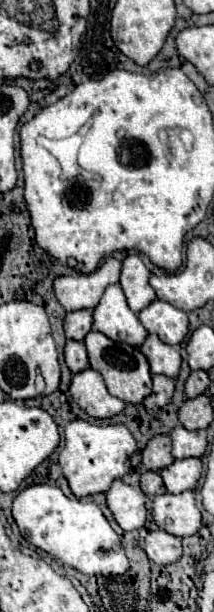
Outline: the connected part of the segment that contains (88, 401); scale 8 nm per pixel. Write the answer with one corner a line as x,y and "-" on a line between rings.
87,368
79,374
75,374
71,380
69,392
71,392
73,400
93,418
111,418
111,416
123,412
123,408
125,408
123,400
119,400
107,392
103,376
93,368

